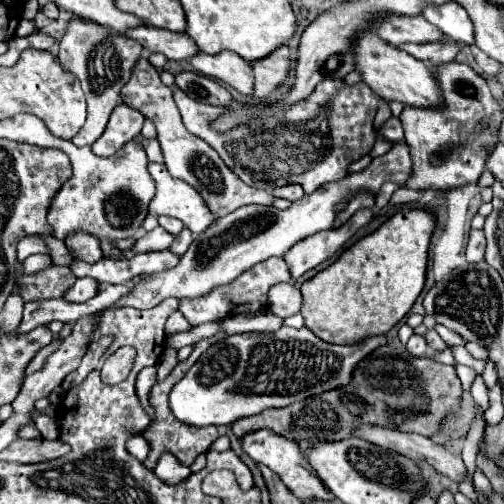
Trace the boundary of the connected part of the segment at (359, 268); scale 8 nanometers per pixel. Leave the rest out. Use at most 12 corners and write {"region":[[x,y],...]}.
{"region":[[401,208],[301,284],[331,344],[387,334],[427,280],[437,216]]}

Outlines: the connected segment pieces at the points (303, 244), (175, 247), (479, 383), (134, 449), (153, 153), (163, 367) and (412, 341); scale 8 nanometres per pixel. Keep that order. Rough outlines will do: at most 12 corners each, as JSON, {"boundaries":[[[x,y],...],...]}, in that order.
{"boundaries":[[[360,209],[339,228],[299,240],[283,256],[291,278],[331,258],[373,210]],[[187,228],[175,236],[169,250],[177,256],[187,252],[193,234]],[[475,376],[471,384],[471,396],[487,410],[487,388],[483,378]],[[133,436],[127,442],[127,450],[145,460],[149,442],[143,436]],[[137,136],[135,142],[143,146],[151,162],[163,162],[157,138],[145,140]],[[167,347],[157,364],[157,382],[178,364],[177,350]],[[413,334],[407,342],[407,352],[413,356],[427,354],[423,336]]]}

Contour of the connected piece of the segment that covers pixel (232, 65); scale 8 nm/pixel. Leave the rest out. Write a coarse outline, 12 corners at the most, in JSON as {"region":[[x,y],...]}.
{"region":[[197,52],[189,64],[241,94],[253,94],[251,66],[235,52]]}

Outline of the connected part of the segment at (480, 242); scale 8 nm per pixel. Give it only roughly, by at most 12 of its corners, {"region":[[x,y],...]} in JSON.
{"region":[[483,230],[469,232],[467,262],[481,262],[485,256]]}

